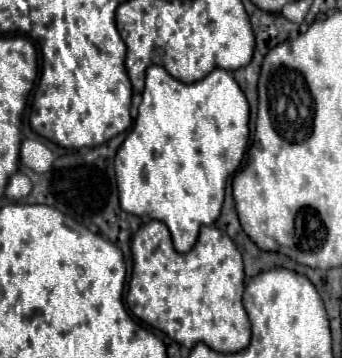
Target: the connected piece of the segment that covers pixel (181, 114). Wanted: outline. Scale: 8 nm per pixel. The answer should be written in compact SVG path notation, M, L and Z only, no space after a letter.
M149 66L139 116L115 156L115 178L121 208L135 216L161 220L171 232L175 250L191 250L197 242L199 228L203 224L213 224L219 218L227 178L239 168L247 148L247 138L249 104L231 72L213 70L199 82L183 84L171 78L163 66Z

